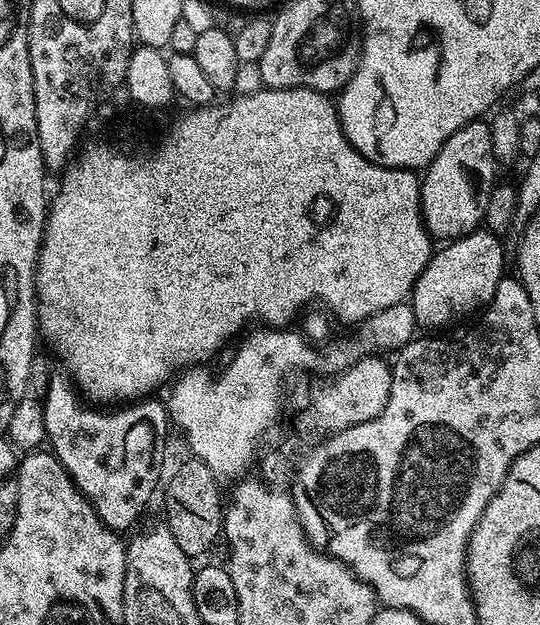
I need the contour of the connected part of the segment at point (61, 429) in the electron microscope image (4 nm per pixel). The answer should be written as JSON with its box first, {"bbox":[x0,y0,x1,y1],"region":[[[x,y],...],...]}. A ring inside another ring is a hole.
{"bbox":[43,376,168,531],"region":[[[62,376],[52,379],[51,386],[47,389],[47,397],[43,401],[46,440],[63,464],[63,469],[91,500],[91,506],[95,508],[100,519],[111,529],[124,531],[123,529],[129,528],[146,511],[147,504],[155,493],[155,484],[159,481],[159,464],[163,461],[163,444],[167,441],[168,406],[164,402],[162,405],[155,401],[156,399],[140,399],[116,408],[119,409],[116,413],[98,413],[95,410],[98,408],[81,400],[70,376]]]}

